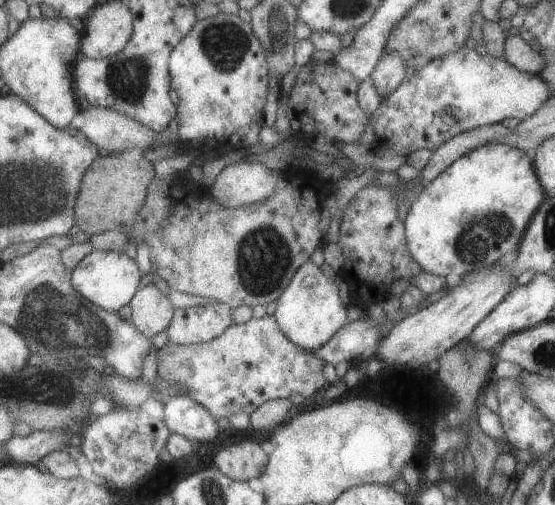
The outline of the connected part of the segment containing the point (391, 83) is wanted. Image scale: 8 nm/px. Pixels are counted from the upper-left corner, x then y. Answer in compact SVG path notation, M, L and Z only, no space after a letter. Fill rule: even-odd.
M397 52L383 53L383 57L377 60L369 78L382 99L395 91L407 77L405 68Z

